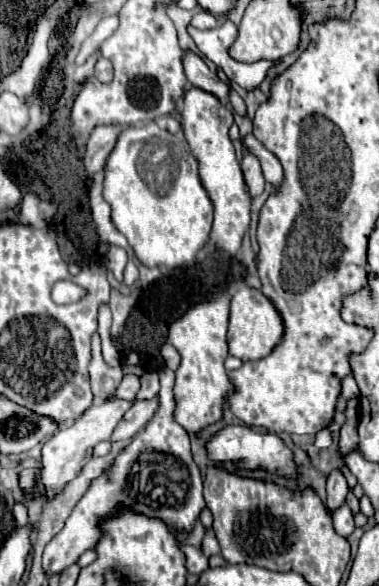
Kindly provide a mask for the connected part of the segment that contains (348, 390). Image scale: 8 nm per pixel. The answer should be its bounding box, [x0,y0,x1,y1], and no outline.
[341,376,359,400]

